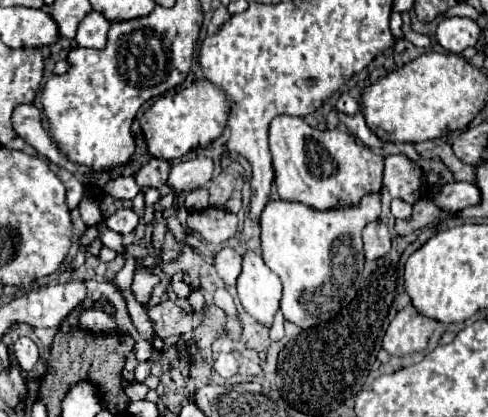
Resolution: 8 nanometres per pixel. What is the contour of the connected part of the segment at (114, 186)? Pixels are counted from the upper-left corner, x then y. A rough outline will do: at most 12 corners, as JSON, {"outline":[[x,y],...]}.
{"outline":[[119,176],[103,186],[113,198],[133,200],[141,188],[131,176]]}

